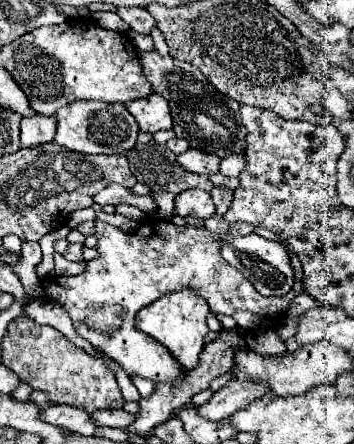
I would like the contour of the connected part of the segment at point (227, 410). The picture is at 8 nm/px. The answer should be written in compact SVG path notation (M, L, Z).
M230 380L222 390L214 392L214 396L196 408L196 412L206 420L222 420L232 416L234 412L250 406L254 400L266 394L266 384L250 382L250 380Z

